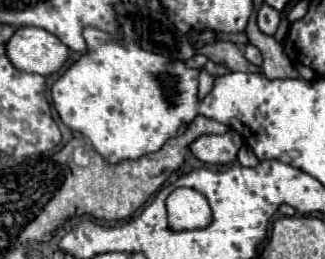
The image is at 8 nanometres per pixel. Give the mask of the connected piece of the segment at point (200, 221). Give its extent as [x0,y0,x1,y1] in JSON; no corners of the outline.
[168,188,210,230]

